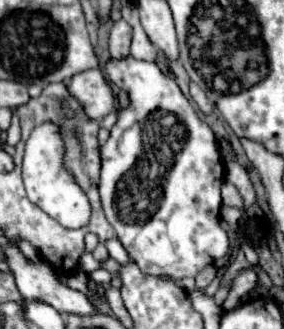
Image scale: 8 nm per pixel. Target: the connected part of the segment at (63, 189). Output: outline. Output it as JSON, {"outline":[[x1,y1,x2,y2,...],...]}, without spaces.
{"outline":[[50,121,38,125,26,141,24,165,22,165,24,186,28,199,34,205,38,205,42,211,46,211,52,219,56,219,60,225,68,229,80,229,86,227,90,221,90,201,86,193,80,189,80,185,74,181,74,175,66,169,64,149,66,147,62,141,62,133,58,133,58,125]]}

